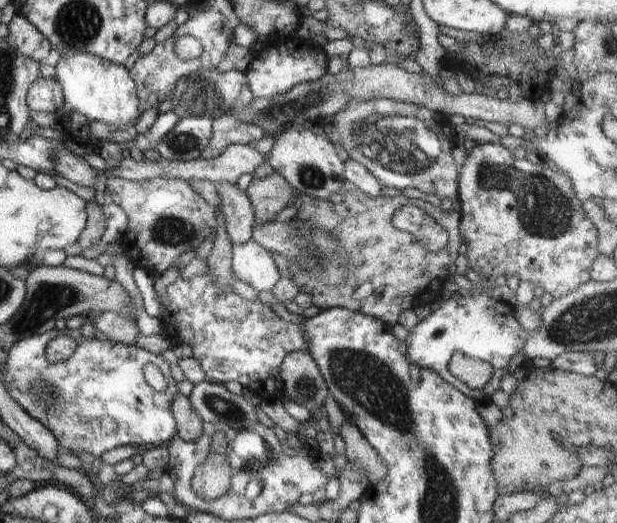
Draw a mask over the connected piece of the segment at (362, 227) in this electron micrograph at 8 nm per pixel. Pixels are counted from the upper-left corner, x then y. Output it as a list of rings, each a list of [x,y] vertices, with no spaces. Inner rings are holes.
[[[347,180],[342,186],[339,193],[344,200],[341,203],[333,203],[329,199],[321,200],[296,191],[290,204],[297,208],[296,219],[324,228],[337,237],[337,252],[343,257],[343,264],[347,267],[345,281],[337,287],[326,285],[317,275],[309,272],[309,267],[302,271],[303,267],[293,259],[288,259],[290,275],[301,292],[312,296],[313,305],[321,311],[343,308],[394,325],[398,323],[399,316],[404,311],[425,306],[444,293],[445,280],[456,272],[454,261],[458,255],[458,247],[464,242],[459,228],[459,211],[450,209],[445,212],[430,202],[420,198],[408,198],[402,194],[395,197],[370,197]],[[406,204],[421,207],[445,227],[449,242],[444,249],[428,251],[414,235],[394,227],[392,216],[399,207]]]

